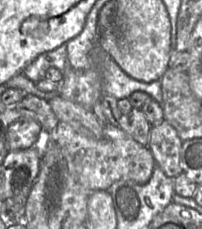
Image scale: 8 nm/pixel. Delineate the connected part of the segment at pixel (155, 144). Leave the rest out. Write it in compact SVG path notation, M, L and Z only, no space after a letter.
M164 120L152 126L148 148L151 150L156 164L171 178L176 178L183 171L180 166L180 151L183 140L176 129Z

